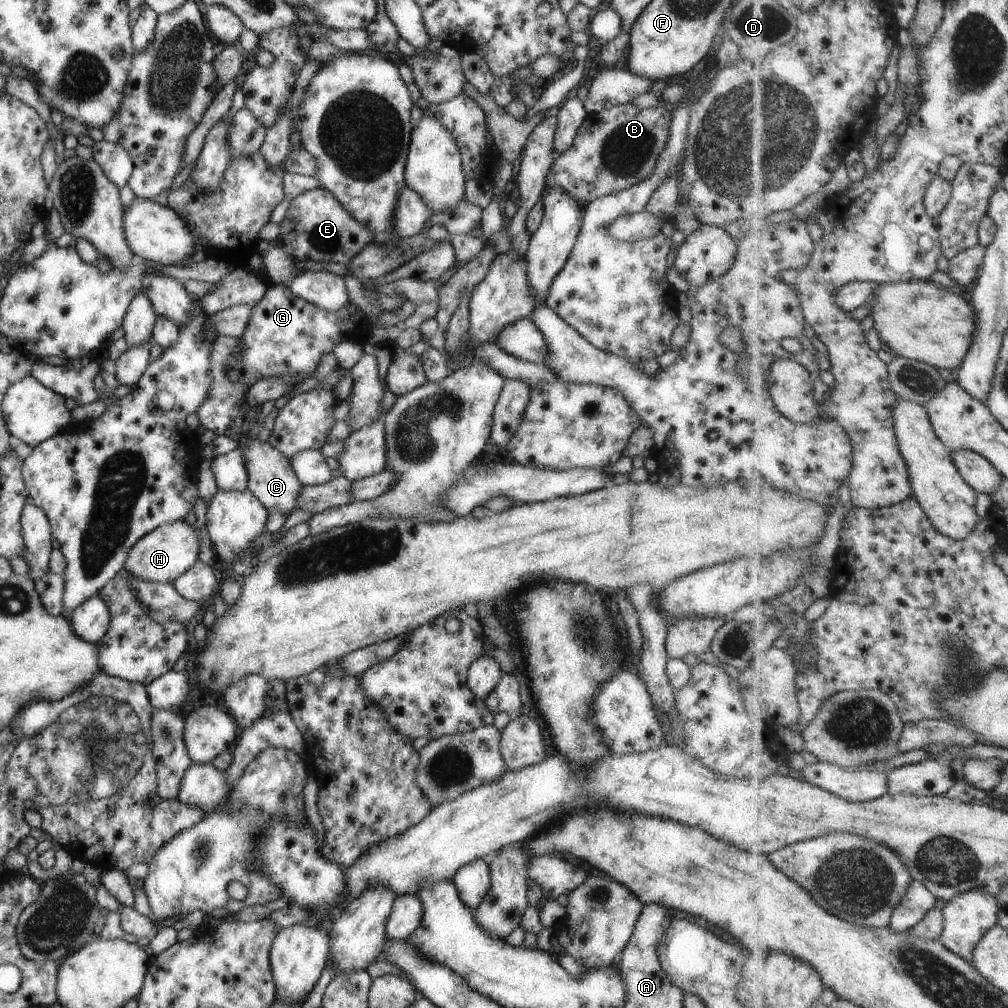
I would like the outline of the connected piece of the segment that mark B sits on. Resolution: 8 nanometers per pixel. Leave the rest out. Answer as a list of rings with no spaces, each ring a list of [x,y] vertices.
[[[625,103],[589,113],[577,128],[573,144],[551,163],[544,186],[563,189],[572,199],[584,205],[637,184],[652,173],[659,153],[665,148],[670,120],[670,110],[664,104],[658,104],[655,108],[639,109],[631,103]]]

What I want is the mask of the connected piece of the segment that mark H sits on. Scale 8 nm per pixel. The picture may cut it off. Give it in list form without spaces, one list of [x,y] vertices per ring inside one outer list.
[[[183,520],[160,524],[136,540],[127,552],[122,566],[132,577],[149,582],[170,583],[197,560],[198,533],[193,525],[188,525]]]

